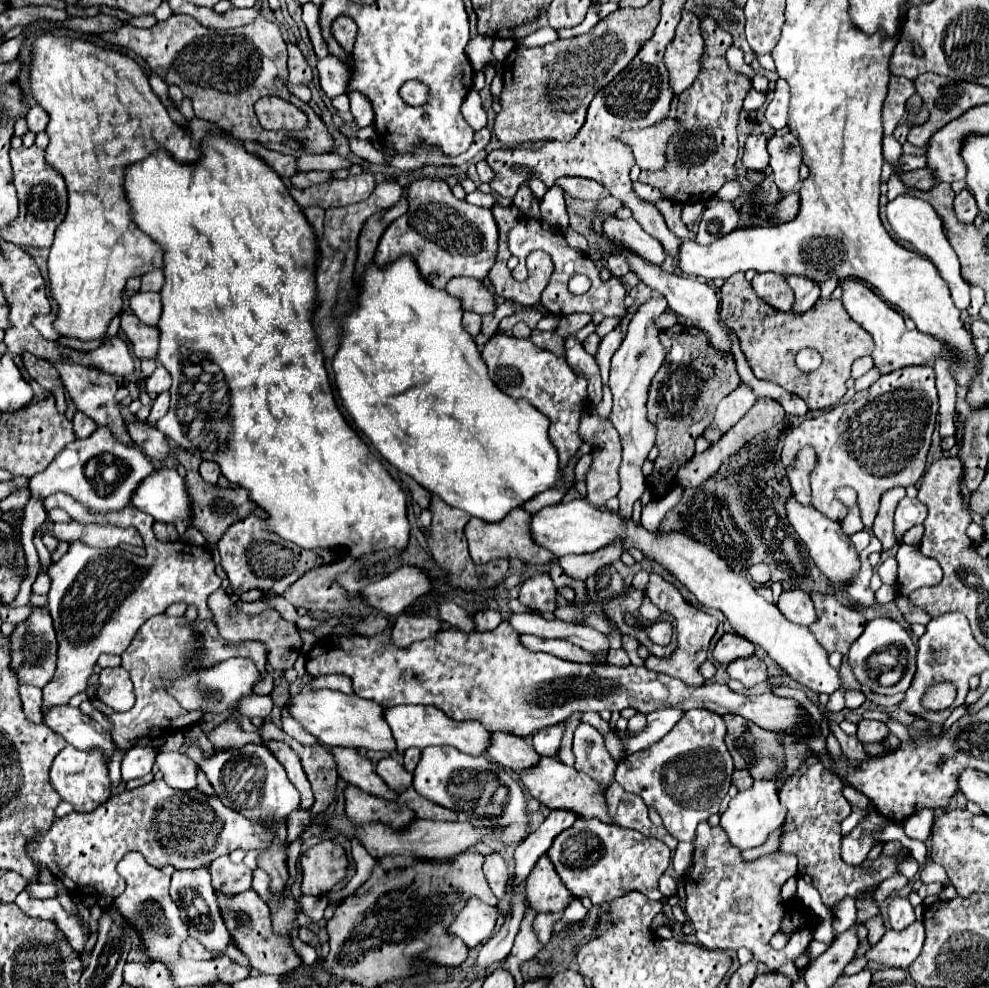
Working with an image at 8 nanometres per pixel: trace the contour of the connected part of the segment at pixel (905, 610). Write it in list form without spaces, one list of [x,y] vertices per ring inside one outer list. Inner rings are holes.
[[[894,587],[894,595],[896,595],[896,597],[894,597],[894,603],[896,603],[898,611],[902,613],[902,617],[904,617],[904,621],[906,621],[908,625],[914,625],[914,623],[928,625],[928,623],[930,623],[932,617],[930,617],[924,609],[912,605],[912,603],[908,601],[908,597],[902,597],[900,591],[898,591],[898,587]]]

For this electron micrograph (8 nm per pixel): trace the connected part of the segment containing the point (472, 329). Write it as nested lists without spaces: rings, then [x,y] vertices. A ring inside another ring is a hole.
[[[464,313],[464,317],[462,317],[462,325],[472,337],[476,337],[480,333],[480,323],[482,323],[480,315],[476,315],[476,313]]]

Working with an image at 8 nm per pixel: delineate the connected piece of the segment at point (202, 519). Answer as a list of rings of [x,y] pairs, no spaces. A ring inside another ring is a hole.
[[[178,447],[174,451],[174,459],[186,467],[186,493],[190,497],[190,525],[196,527],[198,531],[202,531],[204,539],[208,543],[218,543],[222,533],[238,519],[250,515],[250,511],[256,511],[256,505],[250,501],[246,489],[242,487],[234,487],[234,489],[220,489],[216,485],[208,485],[202,481],[200,473],[198,473],[198,465],[200,465],[200,457],[194,457],[192,453],[188,453],[186,449]]]

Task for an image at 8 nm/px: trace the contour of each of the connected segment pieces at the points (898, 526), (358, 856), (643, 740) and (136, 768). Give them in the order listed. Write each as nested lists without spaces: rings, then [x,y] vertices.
[[[902,497],[896,507],[896,515],[894,515],[894,533],[896,533],[898,543],[902,543],[902,537],[908,529],[924,523],[926,515],[928,515],[928,509],[918,497],[914,497],[914,499]]]
[[[352,841],[352,857],[356,861],[356,872],[354,876],[338,891],[327,893],[329,903],[332,901],[342,901],[360,887],[372,873],[374,869],[374,857],[366,853],[356,841]]]
[[[682,709],[654,711],[654,713],[648,713],[648,727],[642,733],[636,733],[634,737],[623,738],[616,732],[614,734],[626,745],[626,755],[630,755],[630,753],[636,753],[638,749],[646,749],[648,745],[652,745],[654,741],[664,737],[666,731],[670,731],[670,727],[676,725],[682,715],[684,715]]]
[[[152,745],[130,749],[130,753],[126,753],[122,759],[122,779],[130,781],[150,773],[156,755],[158,755],[158,749]]]

